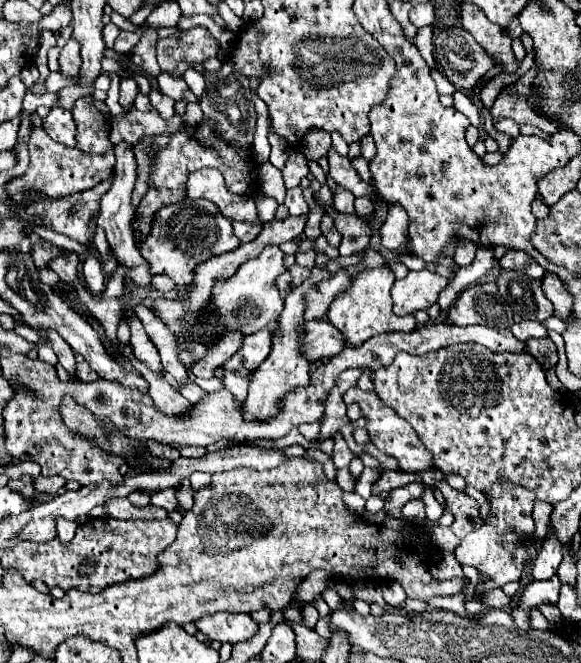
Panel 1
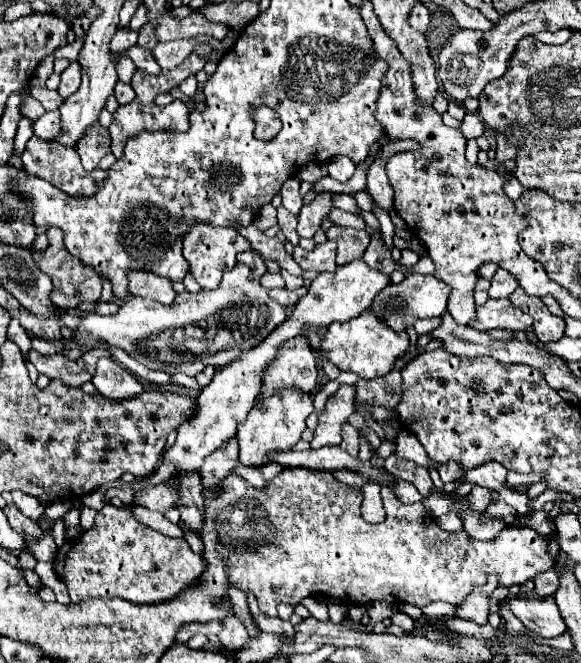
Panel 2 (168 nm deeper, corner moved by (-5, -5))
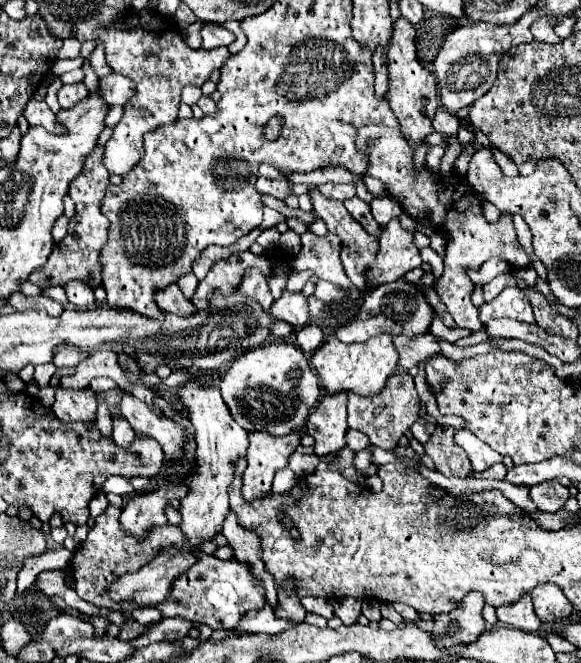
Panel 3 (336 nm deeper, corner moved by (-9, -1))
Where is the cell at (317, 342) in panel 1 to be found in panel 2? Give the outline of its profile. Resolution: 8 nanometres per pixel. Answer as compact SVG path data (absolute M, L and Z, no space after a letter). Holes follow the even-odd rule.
M296 336L278 348L276 358L262 374L262 388L258 398L268 398L284 388L298 388L312 394L318 386L316 360L304 336Z

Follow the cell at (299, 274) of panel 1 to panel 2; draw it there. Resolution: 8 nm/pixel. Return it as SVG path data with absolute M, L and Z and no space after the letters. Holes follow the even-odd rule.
M302 286L302 288L298 288L298 290L270 290L268 294L272 296L272 300L276 300L280 306L284 306L284 308L292 308L292 306L296 306L298 304L298 300L306 294L308 290L306 290L306 286Z

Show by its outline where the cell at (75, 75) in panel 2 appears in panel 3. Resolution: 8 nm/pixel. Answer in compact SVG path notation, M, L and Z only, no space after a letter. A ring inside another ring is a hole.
M76 82L76 84L64 84L58 90L58 102L62 108L72 108L72 104L76 104L76 100L82 100L88 94L88 88L84 82Z

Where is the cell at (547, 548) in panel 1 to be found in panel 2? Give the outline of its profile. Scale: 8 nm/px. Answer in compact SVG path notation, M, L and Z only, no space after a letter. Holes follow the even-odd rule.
M556 570L538 574L538 576L534 578L534 594L536 594L538 598L554 596L556 590L558 590L558 574L556 574Z

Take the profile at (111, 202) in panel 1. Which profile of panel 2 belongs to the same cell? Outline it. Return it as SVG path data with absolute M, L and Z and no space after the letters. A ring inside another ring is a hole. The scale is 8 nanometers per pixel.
M128 272L128 282L130 282L128 288L132 296L152 298L160 304L172 304L176 298L172 282L152 272Z

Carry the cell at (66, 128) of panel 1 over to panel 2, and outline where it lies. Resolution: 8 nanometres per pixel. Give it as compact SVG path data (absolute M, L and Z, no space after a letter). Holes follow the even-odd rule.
M54 110L54 112L46 112L44 116L40 116L38 120L34 120L32 124L34 128L34 134L42 140L52 140L54 136L60 134L60 112Z

